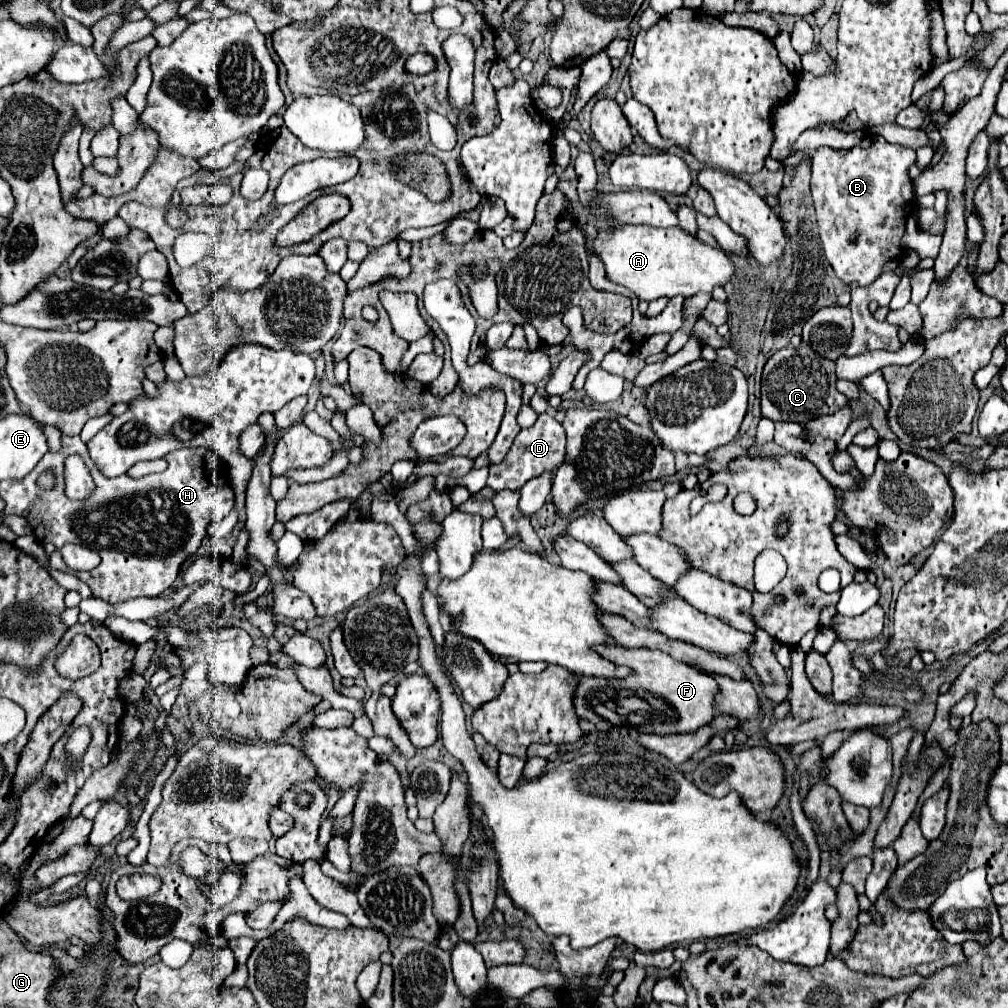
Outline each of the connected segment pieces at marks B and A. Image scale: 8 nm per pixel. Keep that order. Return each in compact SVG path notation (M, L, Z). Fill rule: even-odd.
M865 134L861 138L861 142L857 146L853 146L847 154L837 154L835 150L831 148L819 148L815 154L813 154L813 176L811 176L811 192L813 192L813 200L815 200L815 210L817 210L817 222L819 222L819 236L821 236L821 244L823 244L823 252L831 264L831 268L835 270L837 278L841 278L843 282L851 284L851 282L857 282L859 286L869 286L883 270L883 266L889 262L889 260L895 260L895 258L901 258L905 256L907 252L915 250L919 252L921 258L937 258L939 254L939 246L941 246L941 234L925 234L925 232L919 232L917 228L917 220L915 220L915 214L909 212L907 208L911 204L915 204L915 196L913 196L913 190L911 190L911 180L907 176L907 168L915 164L915 150L911 148L905 148L905 146L897 146L897 144L889 144L883 136L879 134ZM857 232L857 242L851 242L851 234Z
M605 226L587 250L599 256L605 266L605 276L629 288L639 300L657 300L661 296L693 296L697 292L711 292L715 286L725 286L733 276L733 264L721 248L703 244L701 240L681 232L681 228L649 228L649 226Z

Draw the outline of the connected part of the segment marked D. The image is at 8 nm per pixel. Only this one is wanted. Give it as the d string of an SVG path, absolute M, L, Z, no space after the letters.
M541 414L537 422L531 428L525 428L517 434L517 440L513 442L513 448L509 450L509 456L505 456L503 462L489 466L489 480L487 486L495 492L507 488L507 490L519 490L527 480L539 476L541 472L555 470L565 460L565 430L563 426L549 414Z

